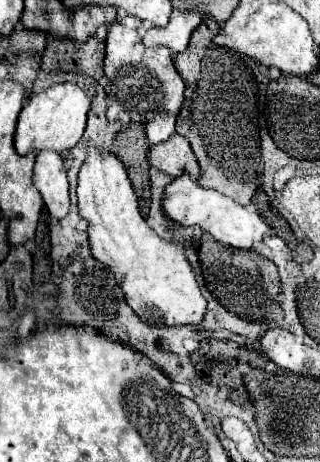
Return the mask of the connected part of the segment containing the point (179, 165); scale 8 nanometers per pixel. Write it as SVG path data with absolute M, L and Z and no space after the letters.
M173 134L167 142L151 146L149 164L153 168L169 174L171 178L181 176L183 172L187 172L191 176L191 180L197 180L201 176L199 164L195 160L195 154L193 154L189 142L179 134Z

